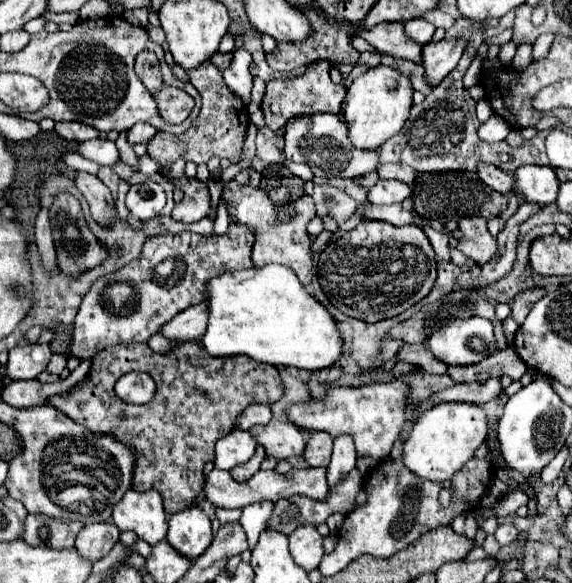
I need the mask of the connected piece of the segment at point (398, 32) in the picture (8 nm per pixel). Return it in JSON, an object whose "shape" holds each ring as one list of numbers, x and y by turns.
{"shape":[[383,23,379,27,373,27,373,31,355,31,357,37,363,37,367,43,371,43,377,51,387,53,395,59,407,59,413,63,421,63,421,49,423,45,415,43,405,35,405,27,401,23]]}

